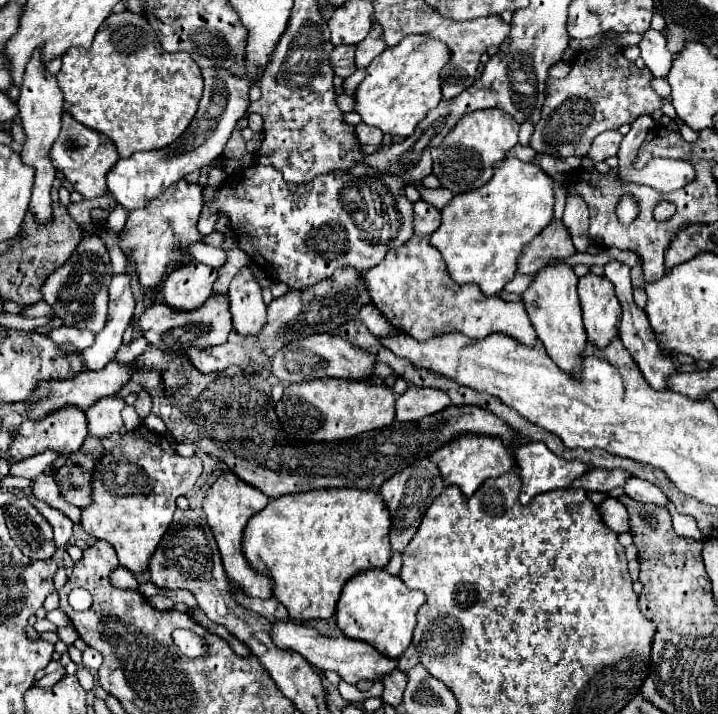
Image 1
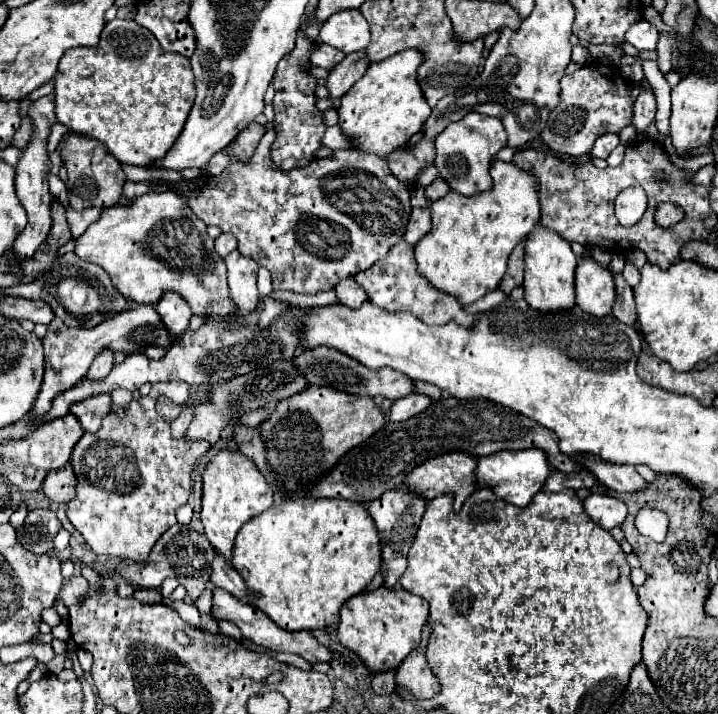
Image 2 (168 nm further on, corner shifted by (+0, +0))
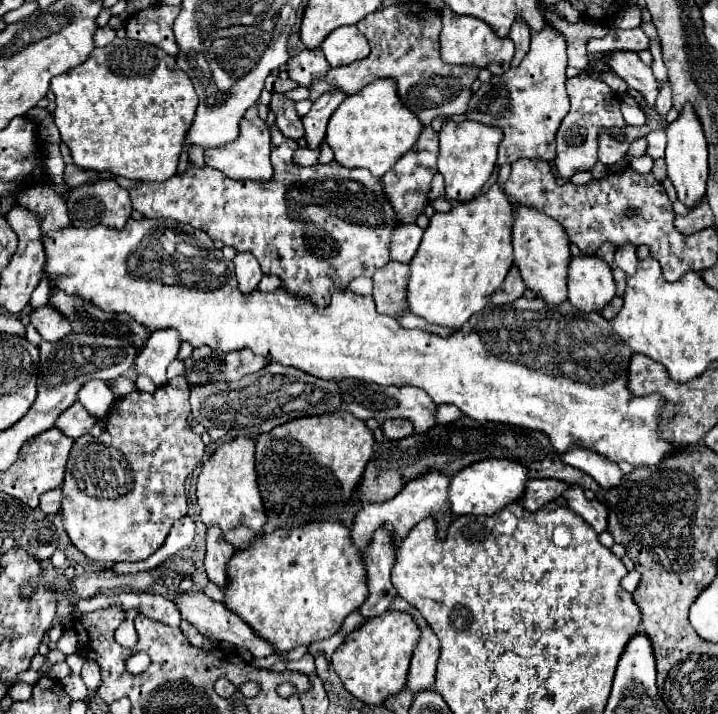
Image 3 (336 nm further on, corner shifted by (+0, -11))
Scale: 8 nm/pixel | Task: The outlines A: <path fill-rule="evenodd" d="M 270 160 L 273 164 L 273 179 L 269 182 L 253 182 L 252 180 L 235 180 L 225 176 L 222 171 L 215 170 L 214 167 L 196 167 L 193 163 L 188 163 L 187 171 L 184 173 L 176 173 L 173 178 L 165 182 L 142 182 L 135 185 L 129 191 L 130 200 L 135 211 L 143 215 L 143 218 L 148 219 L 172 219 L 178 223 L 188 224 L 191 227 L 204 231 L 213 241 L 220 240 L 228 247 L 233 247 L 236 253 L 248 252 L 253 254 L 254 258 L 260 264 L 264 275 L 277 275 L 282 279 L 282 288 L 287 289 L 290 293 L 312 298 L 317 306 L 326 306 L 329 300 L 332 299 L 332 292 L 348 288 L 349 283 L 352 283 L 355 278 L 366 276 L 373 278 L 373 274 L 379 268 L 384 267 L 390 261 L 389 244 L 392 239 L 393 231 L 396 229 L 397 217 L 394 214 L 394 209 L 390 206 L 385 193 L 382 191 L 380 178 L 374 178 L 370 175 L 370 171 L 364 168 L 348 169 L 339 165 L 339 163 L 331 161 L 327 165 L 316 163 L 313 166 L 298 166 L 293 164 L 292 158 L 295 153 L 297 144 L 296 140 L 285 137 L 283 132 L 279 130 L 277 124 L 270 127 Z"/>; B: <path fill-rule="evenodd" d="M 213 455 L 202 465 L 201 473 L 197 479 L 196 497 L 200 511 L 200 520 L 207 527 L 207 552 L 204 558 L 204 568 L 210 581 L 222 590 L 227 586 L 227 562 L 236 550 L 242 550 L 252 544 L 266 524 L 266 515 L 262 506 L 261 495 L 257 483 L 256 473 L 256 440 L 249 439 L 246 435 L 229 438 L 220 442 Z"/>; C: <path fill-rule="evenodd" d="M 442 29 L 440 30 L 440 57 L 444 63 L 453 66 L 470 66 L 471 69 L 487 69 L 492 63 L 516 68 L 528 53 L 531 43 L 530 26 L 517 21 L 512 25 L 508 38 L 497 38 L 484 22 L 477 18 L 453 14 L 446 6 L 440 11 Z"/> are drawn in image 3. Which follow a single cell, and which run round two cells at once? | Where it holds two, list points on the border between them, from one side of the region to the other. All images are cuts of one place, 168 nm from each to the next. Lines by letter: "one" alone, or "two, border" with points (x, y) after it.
A: one
B: two, border (207, 528), (215, 524), (220, 529), (222, 536), (235, 550)
C: two, border (508, 38), (512, 42), (514, 49), (513, 56), (508, 64), (509, 66)

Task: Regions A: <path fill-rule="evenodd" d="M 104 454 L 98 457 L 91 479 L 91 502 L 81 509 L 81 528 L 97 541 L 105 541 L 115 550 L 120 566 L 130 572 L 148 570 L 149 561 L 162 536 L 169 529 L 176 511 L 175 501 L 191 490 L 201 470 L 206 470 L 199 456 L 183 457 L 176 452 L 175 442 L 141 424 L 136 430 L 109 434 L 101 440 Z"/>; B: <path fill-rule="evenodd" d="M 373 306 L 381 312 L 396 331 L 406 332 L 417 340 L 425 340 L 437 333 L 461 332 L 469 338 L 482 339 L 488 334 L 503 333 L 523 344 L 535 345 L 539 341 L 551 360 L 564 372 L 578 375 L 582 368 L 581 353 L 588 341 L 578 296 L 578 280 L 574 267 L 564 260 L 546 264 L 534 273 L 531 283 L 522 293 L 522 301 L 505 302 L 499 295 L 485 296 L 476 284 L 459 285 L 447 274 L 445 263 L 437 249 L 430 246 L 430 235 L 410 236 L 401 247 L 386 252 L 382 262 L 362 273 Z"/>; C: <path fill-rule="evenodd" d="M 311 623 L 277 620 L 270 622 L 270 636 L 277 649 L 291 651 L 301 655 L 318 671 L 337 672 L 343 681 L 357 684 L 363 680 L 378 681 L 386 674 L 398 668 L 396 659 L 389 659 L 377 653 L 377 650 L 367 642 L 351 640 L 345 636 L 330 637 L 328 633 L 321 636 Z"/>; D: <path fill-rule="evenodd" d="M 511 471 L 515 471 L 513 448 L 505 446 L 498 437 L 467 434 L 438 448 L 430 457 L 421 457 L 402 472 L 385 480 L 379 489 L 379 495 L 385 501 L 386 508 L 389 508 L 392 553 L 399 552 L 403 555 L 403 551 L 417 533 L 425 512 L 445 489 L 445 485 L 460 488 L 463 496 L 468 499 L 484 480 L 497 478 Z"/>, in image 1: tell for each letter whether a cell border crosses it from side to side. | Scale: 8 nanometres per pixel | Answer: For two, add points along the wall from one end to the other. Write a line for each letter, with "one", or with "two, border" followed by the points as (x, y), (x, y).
A: one
B: two, border (522, 300), (528, 319), (538, 338)
C: one
D: two, border (430, 457), (438, 468), (441, 479), (445, 484)

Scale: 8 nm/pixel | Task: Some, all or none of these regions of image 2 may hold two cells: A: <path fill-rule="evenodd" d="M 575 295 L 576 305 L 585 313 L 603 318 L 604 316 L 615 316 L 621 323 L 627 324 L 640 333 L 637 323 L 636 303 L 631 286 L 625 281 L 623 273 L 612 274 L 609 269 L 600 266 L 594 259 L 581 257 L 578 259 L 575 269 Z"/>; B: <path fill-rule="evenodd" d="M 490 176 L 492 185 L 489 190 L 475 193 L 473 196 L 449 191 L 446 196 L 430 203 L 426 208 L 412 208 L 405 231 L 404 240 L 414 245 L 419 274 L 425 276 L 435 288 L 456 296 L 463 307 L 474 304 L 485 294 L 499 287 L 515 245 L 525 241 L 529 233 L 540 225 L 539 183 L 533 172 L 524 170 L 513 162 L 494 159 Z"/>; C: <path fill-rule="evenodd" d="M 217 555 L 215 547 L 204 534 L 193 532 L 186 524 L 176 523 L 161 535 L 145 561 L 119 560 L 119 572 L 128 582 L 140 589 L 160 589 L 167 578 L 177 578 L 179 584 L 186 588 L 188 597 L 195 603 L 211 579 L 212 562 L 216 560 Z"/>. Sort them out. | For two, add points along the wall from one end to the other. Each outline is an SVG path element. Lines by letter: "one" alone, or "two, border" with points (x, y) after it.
A: two, border (613, 274), (615, 298), (612, 314)
B: two, border (430, 205), (431, 227), (414, 245)
C: one

